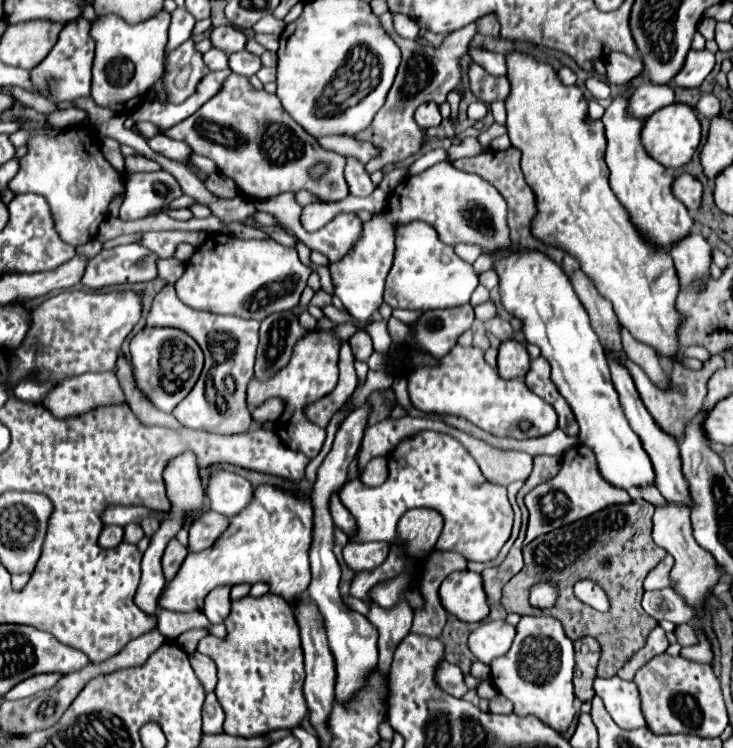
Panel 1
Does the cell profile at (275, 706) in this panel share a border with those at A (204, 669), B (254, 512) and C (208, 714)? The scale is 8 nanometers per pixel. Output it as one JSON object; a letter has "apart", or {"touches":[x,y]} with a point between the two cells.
{"A":{"touches":[215,666]},"B":{"touches":[283,598]},"C":{"touches":[221,707]}}

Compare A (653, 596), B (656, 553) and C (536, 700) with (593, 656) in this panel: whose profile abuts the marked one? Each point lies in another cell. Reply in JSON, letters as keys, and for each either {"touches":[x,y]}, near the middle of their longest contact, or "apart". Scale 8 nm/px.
{"A":"apart","B":{"touches":[599,647]},"C":{"touches":[572,675]}}

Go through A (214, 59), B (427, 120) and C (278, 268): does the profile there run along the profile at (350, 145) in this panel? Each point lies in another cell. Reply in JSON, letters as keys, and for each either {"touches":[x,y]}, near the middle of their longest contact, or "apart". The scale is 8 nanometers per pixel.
{"A":"apart","B":"apart","C":"apart"}

